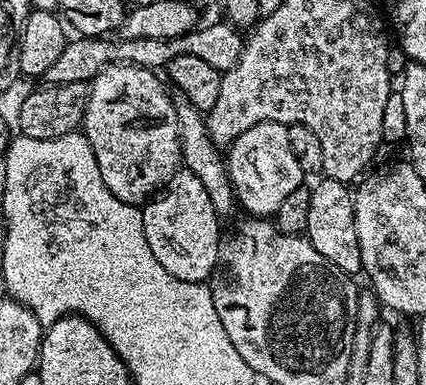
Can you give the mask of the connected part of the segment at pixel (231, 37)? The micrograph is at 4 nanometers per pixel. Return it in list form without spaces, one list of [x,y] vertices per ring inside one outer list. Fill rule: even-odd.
[[[222,21],[197,27],[176,39],[159,40],[158,38],[134,38],[121,40],[119,38],[72,38],[62,50],[62,54],[46,70],[42,80],[45,85],[59,86],[70,84],[80,86],[80,83],[90,82],[103,68],[109,64],[133,64],[153,70],[167,69],[174,58],[182,54],[194,54],[194,58],[202,58],[209,66],[214,66],[221,74],[231,70],[242,58],[244,38],[241,31],[231,23]],[[113,39],[113,40],[112,40]]]

